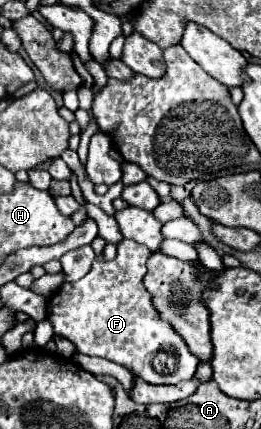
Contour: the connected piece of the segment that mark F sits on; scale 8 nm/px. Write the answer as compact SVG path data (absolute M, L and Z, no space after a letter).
M123 239L113 261L95 259L91 271L73 283L63 283L47 301L47 319L57 337L69 339L79 353L105 357L127 367L133 375L155 385L175 385L195 375L199 359L189 351L173 325L161 319L153 307L141 277L147 271L151 251Z

